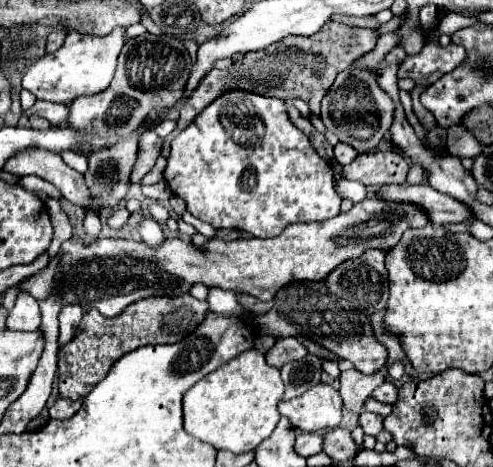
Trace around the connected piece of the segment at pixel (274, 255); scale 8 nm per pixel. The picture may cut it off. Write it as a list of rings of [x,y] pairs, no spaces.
[[[368,196],[336,218],[290,224],[280,236],[270,240],[250,238],[222,242],[212,238],[204,246],[206,254],[192,242],[180,238],[168,238],[160,248],[148,248],[144,242],[134,240],[108,238],[86,244],[80,238],[70,238],[42,272],[20,284],[20,290],[30,292],[36,300],[50,296],[54,290],[66,304],[80,304],[84,310],[88,306],[96,308],[106,318],[114,318],[130,302],[148,296],[186,294],[196,282],[246,292],[260,300],[272,300],[274,294],[292,280],[324,280],[334,266],[340,266],[348,258],[360,258],[362,252],[370,248],[386,252],[390,246],[398,244],[404,230],[424,228],[428,224],[430,218],[418,204]]]

